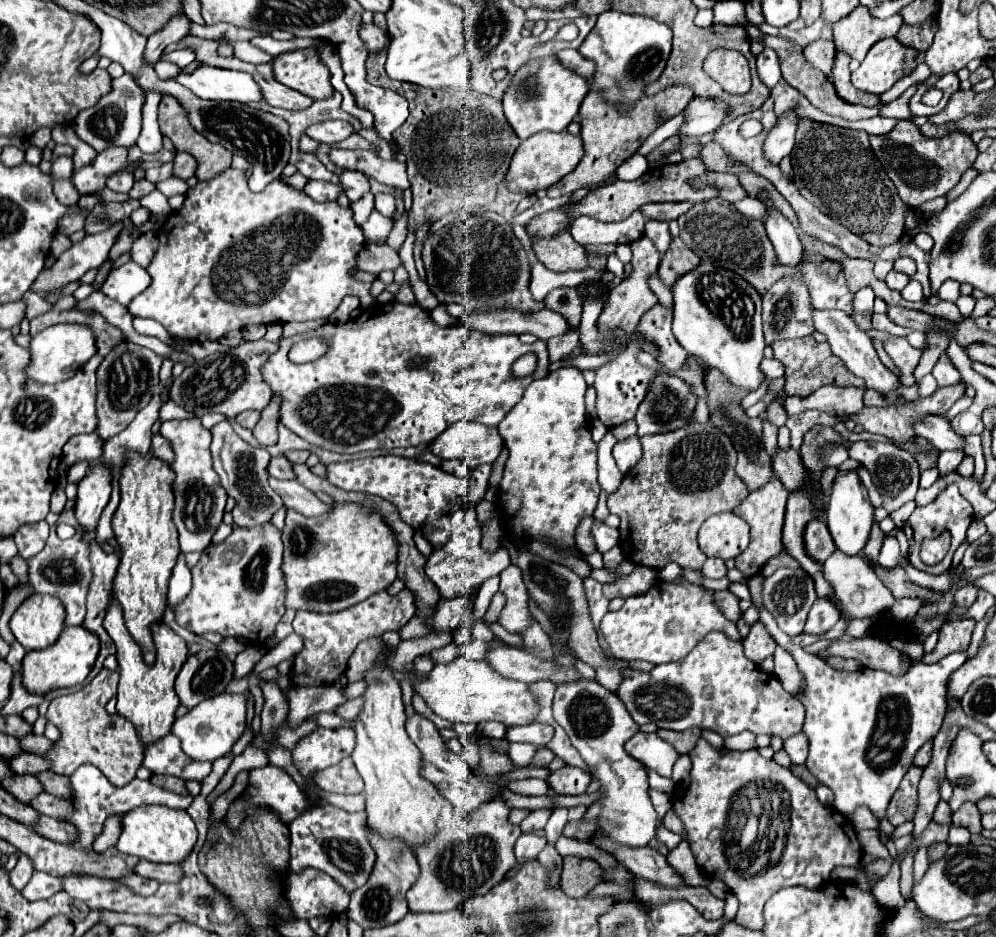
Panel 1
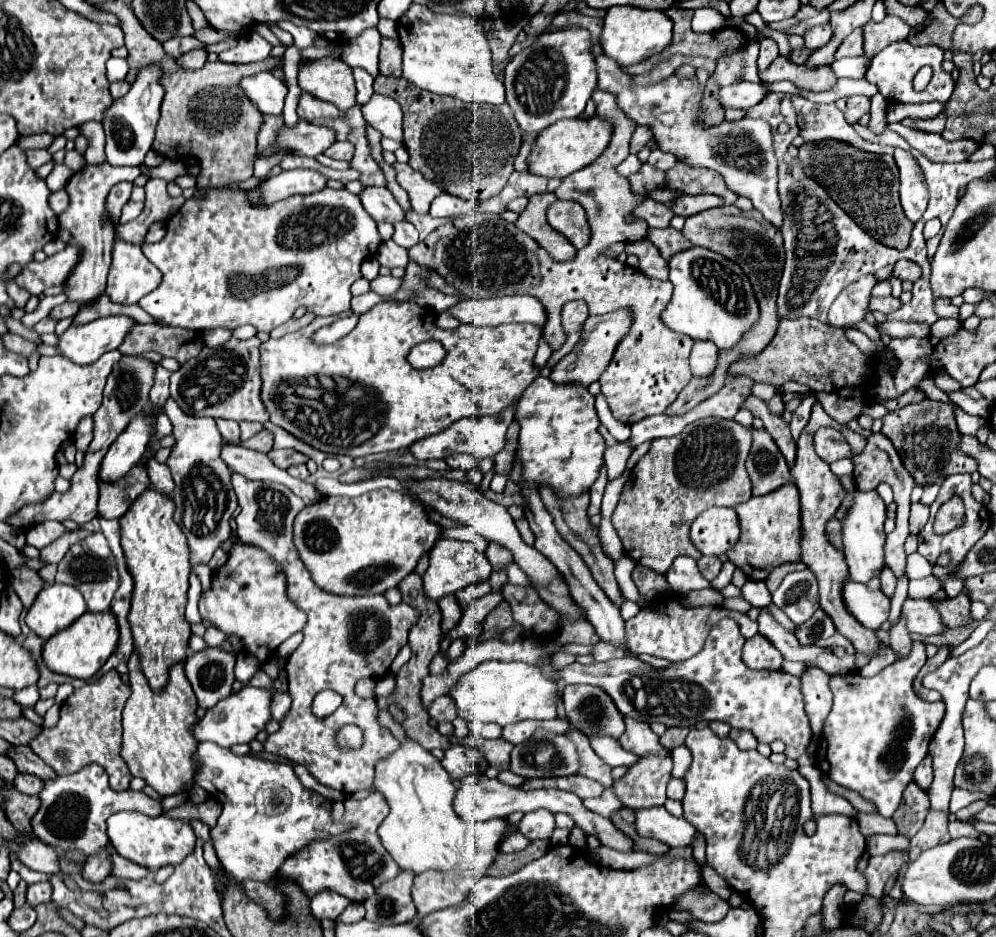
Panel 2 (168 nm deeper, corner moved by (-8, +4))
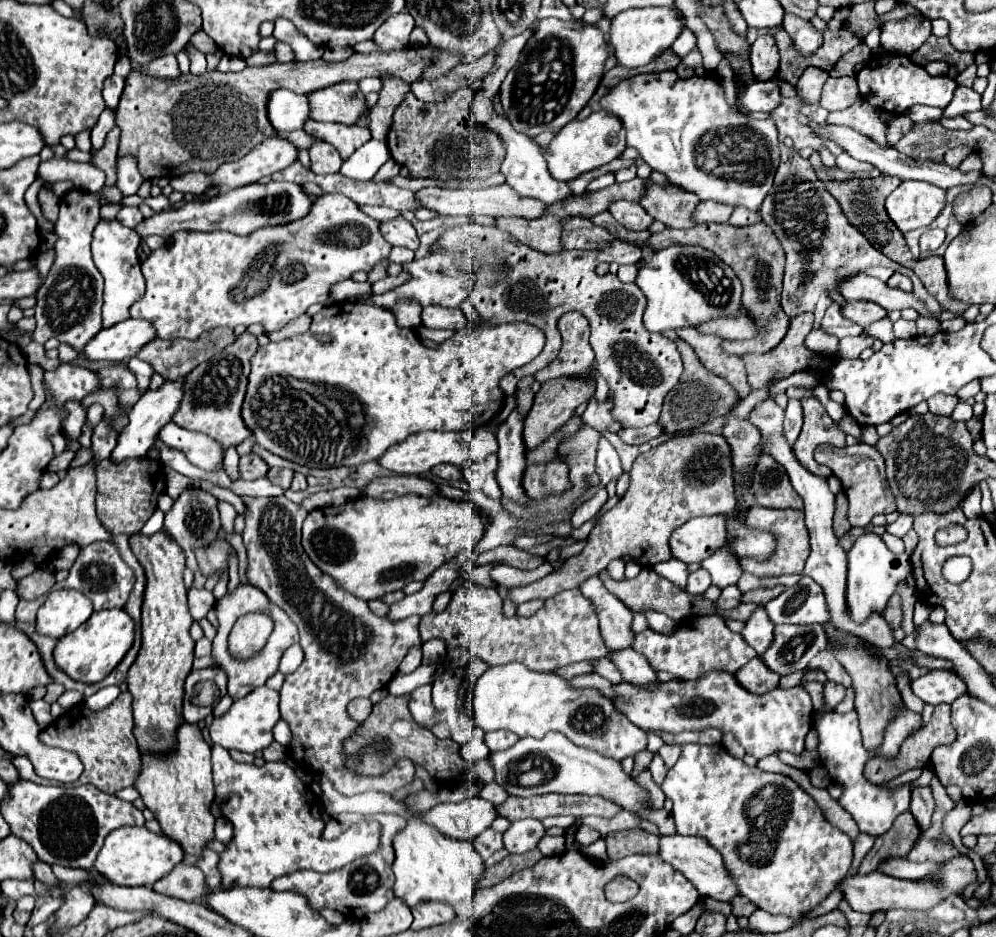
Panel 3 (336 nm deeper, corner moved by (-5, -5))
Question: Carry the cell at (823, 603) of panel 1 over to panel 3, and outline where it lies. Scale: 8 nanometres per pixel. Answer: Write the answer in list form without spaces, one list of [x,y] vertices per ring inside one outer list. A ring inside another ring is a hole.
[[[821,624],[775,626],[775,642],[765,652],[763,662],[777,674],[805,670],[809,660],[827,648],[827,634]]]

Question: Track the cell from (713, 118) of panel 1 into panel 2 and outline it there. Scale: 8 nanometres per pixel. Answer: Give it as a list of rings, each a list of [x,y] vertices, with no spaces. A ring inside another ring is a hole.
[[[736,83],[720,89],[720,101],[724,109],[750,109],[758,105],[768,95],[768,89],[762,83]]]

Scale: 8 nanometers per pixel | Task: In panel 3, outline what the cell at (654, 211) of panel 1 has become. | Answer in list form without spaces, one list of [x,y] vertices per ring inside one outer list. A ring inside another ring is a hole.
[[[707,200],[697,204],[697,208],[693,210],[693,218],[697,222],[727,222],[731,212],[733,212],[733,206]]]

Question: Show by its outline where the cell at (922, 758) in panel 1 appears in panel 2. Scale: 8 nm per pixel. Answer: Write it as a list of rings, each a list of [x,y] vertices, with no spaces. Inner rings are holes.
[[[926,757],[926,759],[920,763],[920,767],[916,769],[914,781],[916,781],[916,785],[918,785],[920,789],[924,789],[924,791],[930,789],[930,785],[932,785],[932,761],[930,761],[928,757]]]

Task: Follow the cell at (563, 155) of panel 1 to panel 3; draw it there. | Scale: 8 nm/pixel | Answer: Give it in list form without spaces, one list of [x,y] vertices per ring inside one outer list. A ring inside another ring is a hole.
[[[593,112],[589,118],[585,120],[573,120],[569,122],[565,128],[561,128],[553,140],[549,142],[549,146],[543,150],[543,156],[549,164],[549,172],[555,180],[567,182],[577,178],[583,172],[595,170],[615,158],[621,156],[621,152],[625,150],[625,128],[621,124],[621,120],[609,112]]]

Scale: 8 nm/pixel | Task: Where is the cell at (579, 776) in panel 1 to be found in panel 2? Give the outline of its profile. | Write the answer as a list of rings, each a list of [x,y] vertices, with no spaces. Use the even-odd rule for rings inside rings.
[[[570,775],[570,777],[556,777],[556,779],[530,779],[524,781],[522,785],[522,789],[550,789],[550,787],[570,791],[580,799],[600,797],[604,791],[604,787],[598,781],[588,779],[584,775]]]

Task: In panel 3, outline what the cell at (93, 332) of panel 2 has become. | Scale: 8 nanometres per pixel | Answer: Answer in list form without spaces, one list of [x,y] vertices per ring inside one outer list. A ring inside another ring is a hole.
[[[123,320],[111,328],[103,328],[89,344],[85,344],[85,358],[89,360],[129,360],[141,346],[155,338],[155,328],[147,320]]]

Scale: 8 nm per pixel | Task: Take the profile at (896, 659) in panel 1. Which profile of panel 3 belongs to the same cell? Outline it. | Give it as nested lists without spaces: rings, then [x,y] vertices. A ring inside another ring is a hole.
[[[757,606],[751,618],[747,620],[747,626],[743,628],[741,636],[759,656],[763,656],[769,650],[769,644],[773,644],[773,630],[775,630],[775,624],[769,620],[765,608]]]

